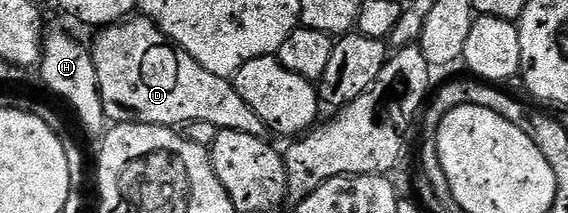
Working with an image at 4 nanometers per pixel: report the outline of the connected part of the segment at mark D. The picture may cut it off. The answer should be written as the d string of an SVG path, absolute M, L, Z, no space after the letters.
M129 17L99 32L91 44L92 60L98 73L105 116L113 124L149 123L179 128L194 121L210 121L221 131L250 133L265 138L264 122L242 101L235 86L225 76L210 73L190 53L178 50L147 17Z

